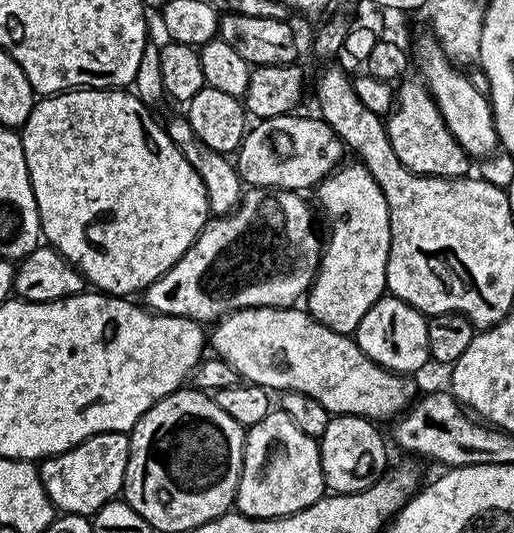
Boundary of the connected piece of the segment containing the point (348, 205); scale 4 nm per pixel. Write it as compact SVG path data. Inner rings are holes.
M366 178L359 179L346 181L336 192L336 224L340 227L336 232L336 249L332 252L332 261L329 262L324 277L315 281L306 301L306 315L336 336L351 337L362 314L366 314L366 310L370 310L372 303L384 295L388 288L388 267L392 253L390 214L382 194L378 194L378 186L374 186Z

